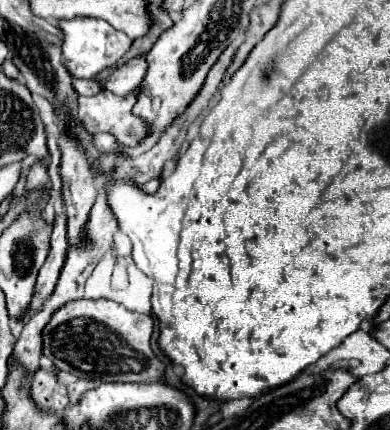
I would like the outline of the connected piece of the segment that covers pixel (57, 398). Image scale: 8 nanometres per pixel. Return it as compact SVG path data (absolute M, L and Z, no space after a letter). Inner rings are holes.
M39 368L33 374L33 384L31 384L31 396L33 400L47 410L61 412L67 408L69 398L67 398L67 388L59 384L57 374L49 368Z

